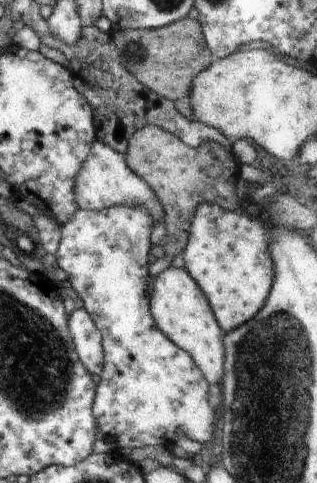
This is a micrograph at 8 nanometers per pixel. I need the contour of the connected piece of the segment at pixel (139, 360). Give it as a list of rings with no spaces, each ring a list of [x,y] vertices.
[[[113,206],[100,212],[78,209],[73,219],[61,226],[61,239],[56,251],[56,265],[67,273],[72,289],[81,297],[85,311],[102,337],[104,364],[101,381],[96,385],[92,412],[97,427],[116,448],[171,447],[179,433],[209,444],[213,439],[213,423],[218,418],[218,411],[214,411],[207,400],[210,383],[203,372],[186,351],[177,347],[156,326],[150,312],[147,289],[152,283],[148,275],[151,263],[148,257],[153,247],[150,235],[154,223],[149,212],[139,206]]]

